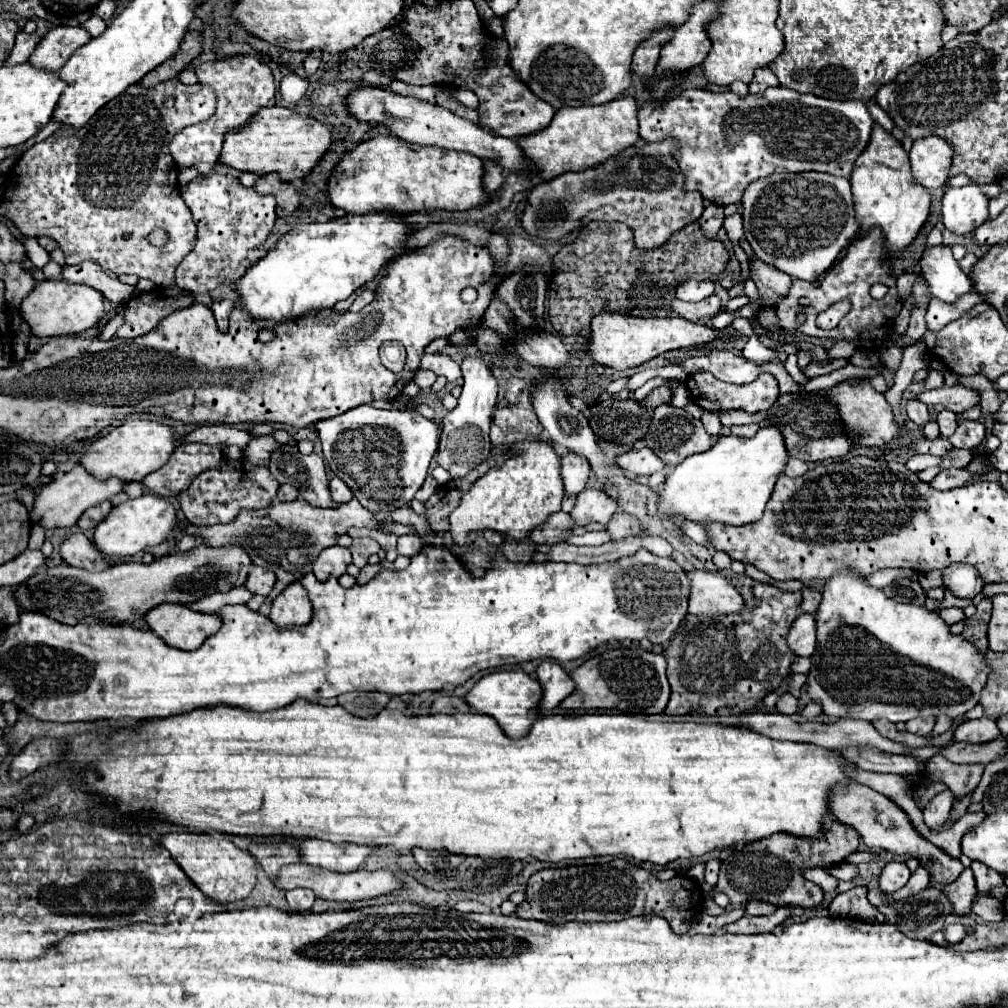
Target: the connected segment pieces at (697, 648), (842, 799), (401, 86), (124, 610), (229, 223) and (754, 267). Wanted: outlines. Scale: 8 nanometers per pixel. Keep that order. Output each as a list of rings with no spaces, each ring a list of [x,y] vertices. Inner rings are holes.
[[[749,576],[729,578],[741,596],[745,596],[745,610],[741,614],[727,614],[725,618],[693,618],[687,614],[677,628],[671,644],[665,648],[663,656],[667,660],[667,678],[671,684],[671,700],[665,708],[665,714],[707,714],[707,716],[729,716],[749,712],[765,698],[765,692],[773,692],[781,686],[789,674],[789,666],[795,654],[787,646],[787,634],[793,620],[801,612],[801,592],[781,592],[773,586],[759,584]]]
[[[849,782],[849,786],[843,786],[841,790],[833,790],[833,798],[829,798],[829,812],[839,822],[853,826],[867,846],[883,848],[887,852],[901,854],[901,856],[909,856],[909,854],[915,856],[917,860],[923,862],[923,866],[929,870],[929,874],[935,882],[955,880],[964,870],[964,866],[959,860],[947,856],[937,846],[933,846],[929,840],[921,838],[919,832],[911,826],[907,814],[893,800],[889,800],[887,796],[883,796],[859,782]]]
[[[393,80],[389,88],[393,92],[405,94],[405,96],[415,96],[415,98],[421,98],[421,100],[433,100],[435,92],[439,90],[439,86],[411,86],[411,84],[405,84],[405,82],[399,82],[399,80]]]
[[[239,544],[227,548],[197,546],[185,554],[167,554],[153,560],[151,564],[119,562],[101,572],[87,572],[69,564],[43,568],[17,588],[15,600],[19,610],[37,610],[61,624],[77,624],[77,620],[83,616],[97,620],[135,622],[143,618],[147,610],[159,604],[193,604],[207,594],[227,592],[231,588],[243,586],[249,570],[251,560]]]
[[[207,174],[189,182],[181,198],[189,206],[197,224],[195,248],[183,258],[175,270],[175,284],[189,292],[211,292],[227,280],[249,250],[259,248],[275,224],[273,196],[261,196],[253,188],[245,188],[233,176]]]
[[[753,256],[753,262],[749,262],[749,274],[753,282],[757,284],[759,296],[765,306],[775,306],[781,298],[787,296],[789,286],[791,286],[791,276],[787,276],[785,272]]]

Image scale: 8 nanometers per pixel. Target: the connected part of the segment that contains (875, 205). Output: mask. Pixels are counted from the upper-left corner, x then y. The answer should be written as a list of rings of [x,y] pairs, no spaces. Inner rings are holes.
[[[873,126],[873,138],[857,158],[851,174],[851,186],[861,232],[881,228],[889,254],[909,246],[929,216],[929,192],[911,176],[909,158],[901,142],[881,126]]]

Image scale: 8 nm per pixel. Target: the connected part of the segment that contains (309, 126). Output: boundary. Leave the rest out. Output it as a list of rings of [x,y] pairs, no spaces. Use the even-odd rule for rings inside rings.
[[[273,106],[259,110],[259,114],[255,114],[243,128],[225,134],[219,162],[235,170],[253,172],[259,176],[277,172],[281,180],[291,182],[297,178],[305,178],[329,150],[329,146],[331,128],[327,124],[321,124],[309,116],[299,116],[289,108]]]

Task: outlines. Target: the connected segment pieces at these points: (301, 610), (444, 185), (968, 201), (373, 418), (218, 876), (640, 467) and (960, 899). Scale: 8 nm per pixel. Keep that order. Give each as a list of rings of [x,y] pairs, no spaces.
[[[291,582],[275,600],[271,606],[269,618],[281,626],[303,626],[311,620],[311,604],[307,598],[307,590],[299,582]]]
[[[379,134],[367,142],[361,142],[351,152],[347,152],[341,162],[333,168],[327,180],[327,194],[333,208],[341,208],[347,214],[367,214],[367,212],[421,212],[421,210],[469,210],[487,204],[487,194],[483,190],[483,160],[467,154],[433,146],[409,144],[399,138]]]
[[[977,184],[947,188],[943,196],[943,226],[953,234],[969,234],[987,220],[989,198]]]
[[[369,404],[357,406],[337,418],[321,420],[315,424],[315,430],[321,438],[329,468],[377,518],[389,518],[395,508],[413,500],[425,482],[441,436],[441,426],[415,410],[377,410]]]
[[[173,832],[165,834],[161,844],[171,852],[175,862],[185,870],[193,884],[211,900],[219,904],[229,904],[243,900],[251,894],[257,880],[257,860],[249,852],[239,850],[231,840],[217,840],[209,834]]]
[[[641,448],[641,450],[629,450],[621,456],[615,458],[615,464],[627,472],[633,474],[643,474],[649,476],[657,470],[661,470],[665,464],[661,458],[657,458],[649,448]]]
[[[965,868],[965,872],[955,882],[945,886],[945,896],[953,902],[955,915],[965,916],[971,912],[971,904],[977,896],[975,878],[973,878],[971,868]]]

